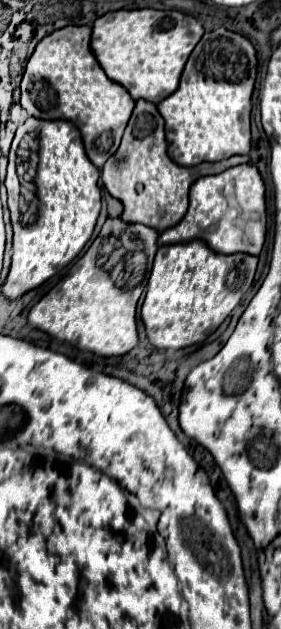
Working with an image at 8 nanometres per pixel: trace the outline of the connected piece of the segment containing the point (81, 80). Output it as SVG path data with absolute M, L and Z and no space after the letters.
M67 25L43 37L35 47L21 81L21 105L37 119L67 119L75 123L83 135L89 159L103 167L121 143L135 101L121 83L109 81L101 69L91 51L91 27Z

